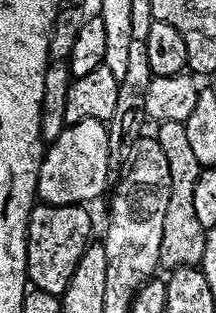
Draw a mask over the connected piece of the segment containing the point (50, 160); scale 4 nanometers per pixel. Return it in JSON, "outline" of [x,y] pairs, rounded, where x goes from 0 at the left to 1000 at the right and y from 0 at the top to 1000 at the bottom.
{"outline":[[[366,383],[361,390],[306,399],[306,409],[250,454],[222,457],[218,476],[190,498],[190,534],[171,553],[171,633],[213,658],[366,658],[380,652],[412,652],[426,633],[449,633],[486,607],[486,591],[505,581],[505,553],[514,534],[505,527],[505,422],[491,393],[458,383]]]}

